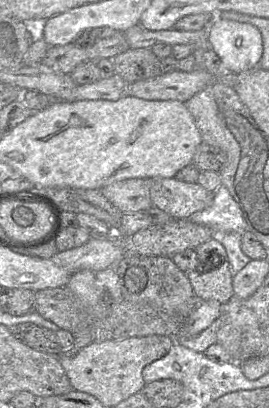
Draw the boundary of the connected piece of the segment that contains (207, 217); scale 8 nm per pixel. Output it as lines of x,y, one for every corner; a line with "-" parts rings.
223,185
214,192
213,202
208,208
191,214
187,219
211,228
216,234
247,230
239,205

